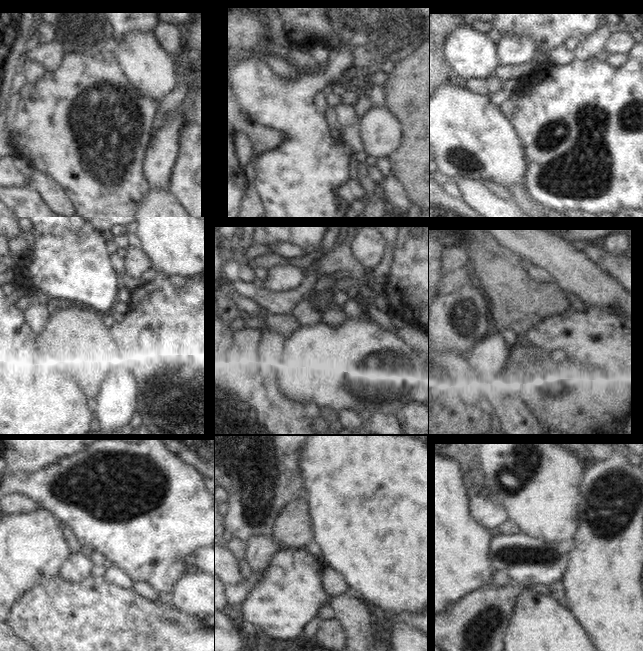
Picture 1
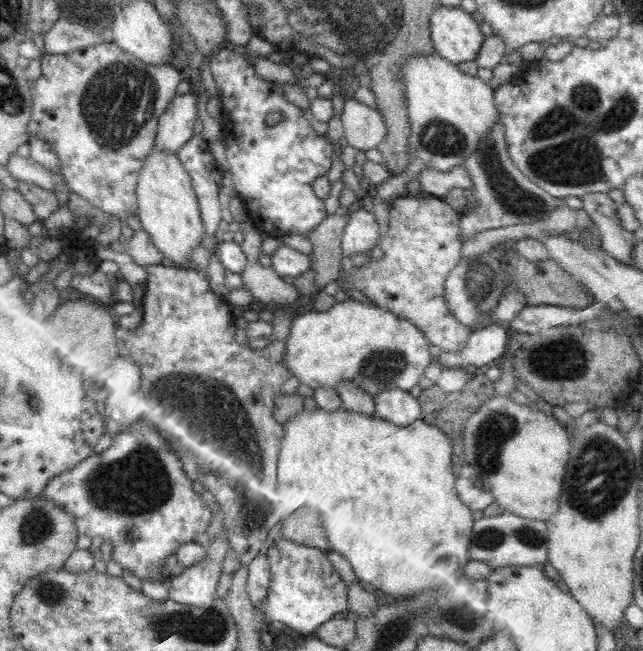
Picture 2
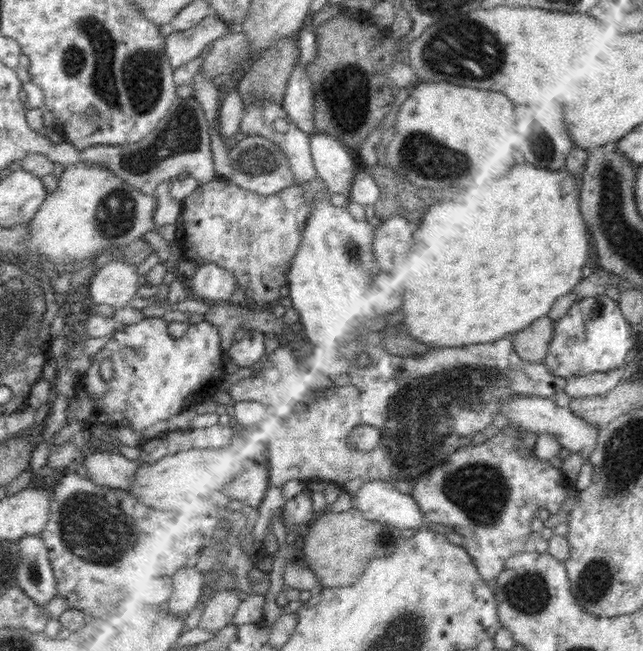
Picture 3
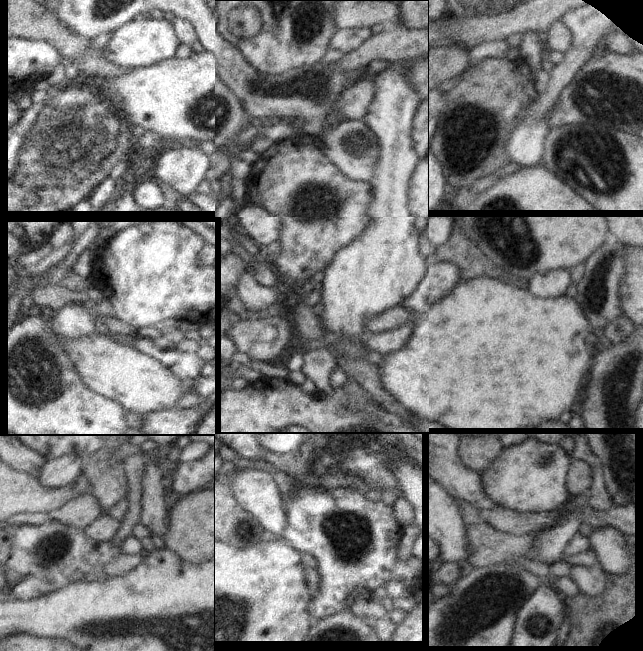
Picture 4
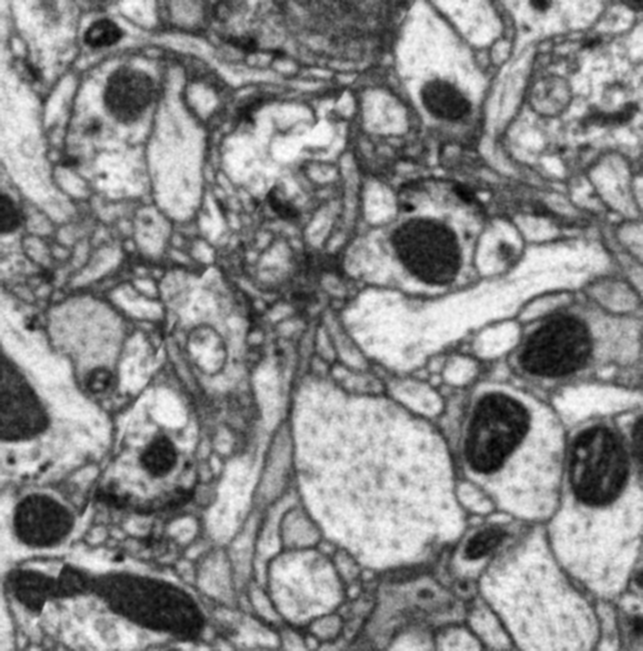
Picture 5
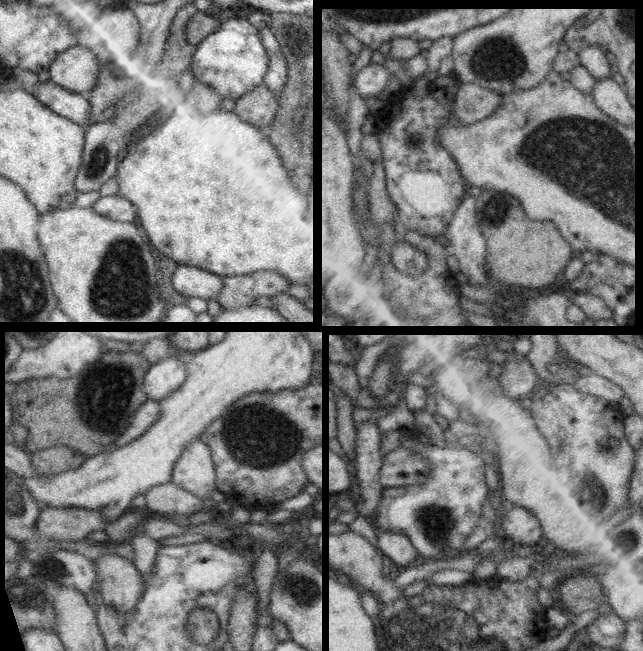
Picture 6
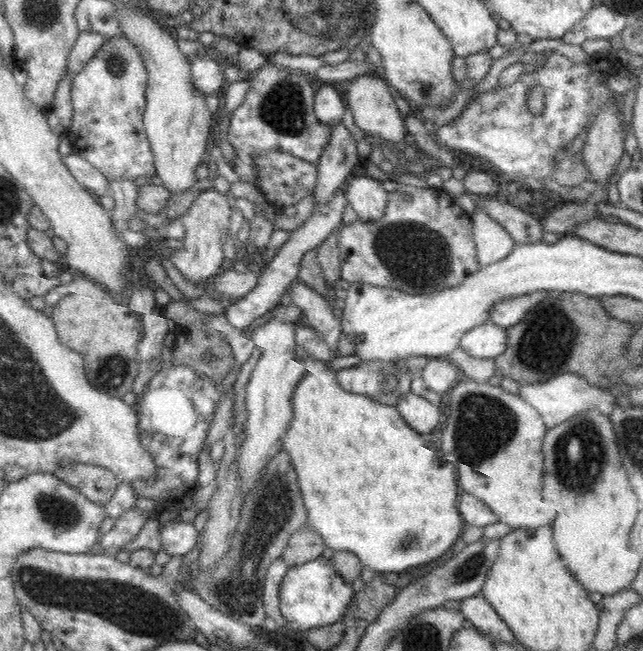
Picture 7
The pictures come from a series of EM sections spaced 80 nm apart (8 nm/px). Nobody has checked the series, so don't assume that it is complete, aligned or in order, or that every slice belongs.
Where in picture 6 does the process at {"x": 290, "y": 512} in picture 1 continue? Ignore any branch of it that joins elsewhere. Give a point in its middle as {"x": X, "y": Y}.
{"x": 259, "y": 106}

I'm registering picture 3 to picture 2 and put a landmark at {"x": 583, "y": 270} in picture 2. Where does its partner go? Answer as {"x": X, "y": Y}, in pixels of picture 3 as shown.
{"x": 249, "y": 60}

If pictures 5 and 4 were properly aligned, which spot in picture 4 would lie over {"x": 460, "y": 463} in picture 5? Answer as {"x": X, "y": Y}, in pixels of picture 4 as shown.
{"x": 514, "y": 278}

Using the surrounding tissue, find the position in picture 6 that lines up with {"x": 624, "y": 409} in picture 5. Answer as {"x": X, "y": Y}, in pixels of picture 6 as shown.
{"x": 20, "y": 356}

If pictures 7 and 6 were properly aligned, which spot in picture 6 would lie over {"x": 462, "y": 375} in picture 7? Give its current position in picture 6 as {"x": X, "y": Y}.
{"x": 173, "y": 340}

